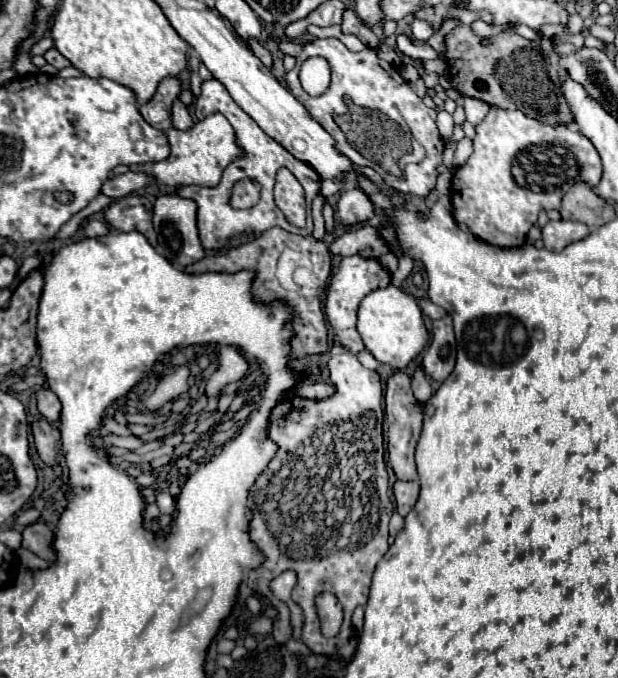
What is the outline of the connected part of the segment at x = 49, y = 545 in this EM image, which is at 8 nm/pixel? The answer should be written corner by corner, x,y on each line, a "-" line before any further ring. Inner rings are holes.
37,522
23,530
23,548
31,550
39,558
47,562
55,562
55,550
53,550
53,532
45,528
45,524

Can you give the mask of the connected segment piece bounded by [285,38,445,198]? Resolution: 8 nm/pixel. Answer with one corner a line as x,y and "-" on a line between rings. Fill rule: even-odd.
309,38
297,64
285,74
287,86
303,102
309,114
337,140
337,150
355,166
371,166
385,184
401,194
425,198
437,182
437,166
443,162
443,138
439,136
433,108
427,108
413,88
401,78
395,66
377,58
371,48
351,52
337,38
-
321,56
331,64
331,86
317,98
305,94
299,84
299,68
311,58

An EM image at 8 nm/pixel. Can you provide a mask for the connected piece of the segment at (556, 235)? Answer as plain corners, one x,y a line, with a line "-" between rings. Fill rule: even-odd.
549,220
543,226
543,242
547,250
563,250
571,242
579,242
589,234
589,226
583,222
571,222
571,220
559,220
553,222

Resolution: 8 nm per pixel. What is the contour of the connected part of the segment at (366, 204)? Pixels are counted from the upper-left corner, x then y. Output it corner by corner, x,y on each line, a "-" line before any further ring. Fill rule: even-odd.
349,188
349,190
341,192
341,198
337,202
337,216
339,216
341,224
353,226
353,224
373,218
375,208
373,208
371,200
361,190

